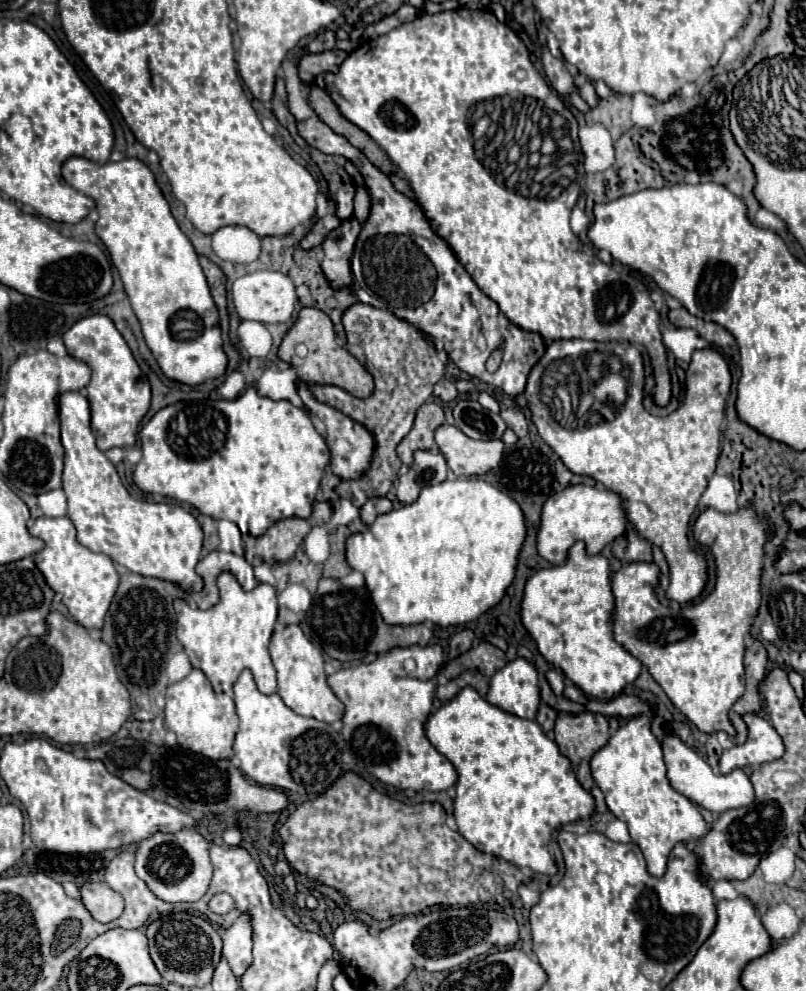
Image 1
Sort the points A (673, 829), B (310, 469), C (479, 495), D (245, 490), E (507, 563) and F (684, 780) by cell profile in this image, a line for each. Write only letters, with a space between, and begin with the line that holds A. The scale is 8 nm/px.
A
B D
C E
F

